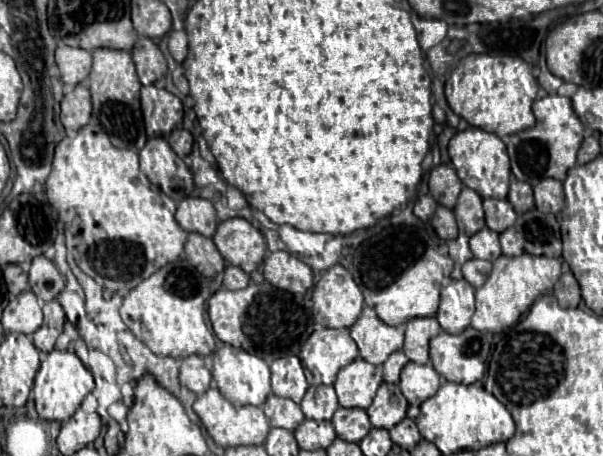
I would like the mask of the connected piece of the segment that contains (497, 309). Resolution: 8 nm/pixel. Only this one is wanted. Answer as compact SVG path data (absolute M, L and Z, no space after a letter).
M522 254L518 258L500 256L494 262L490 278L484 282L482 288L476 290L476 312L472 316L472 328L478 328L478 332L502 332L514 326L520 316L528 312L528 308L538 296L548 294L552 290L560 274L562 264L556 258L530 254Z

